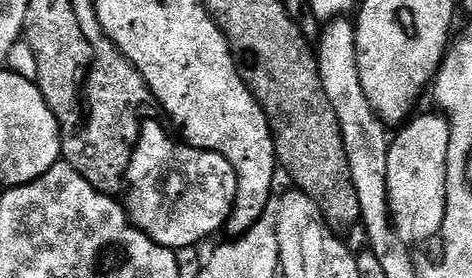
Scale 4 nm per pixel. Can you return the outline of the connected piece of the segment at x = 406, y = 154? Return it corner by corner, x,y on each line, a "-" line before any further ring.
441,113
434,115
415,114
401,128
398,136
393,136
388,153
388,201
390,218
394,220
394,232
407,245
422,243
439,234
446,216
446,166
448,165
448,141
450,122

